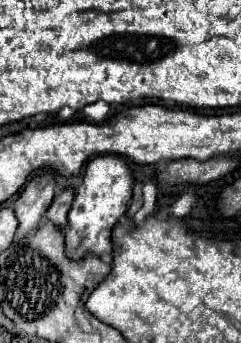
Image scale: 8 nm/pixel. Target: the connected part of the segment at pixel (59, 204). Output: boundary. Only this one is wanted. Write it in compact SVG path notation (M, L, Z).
M64 189L62 195L58 195L58 197L52 201L50 209L46 211L46 219L52 221L52 225L54 225L56 229L64 229L64 227L68 225L66 215L68 215L68 211L70 211L72 199L74 199L74 193L72 193L70 189Z

